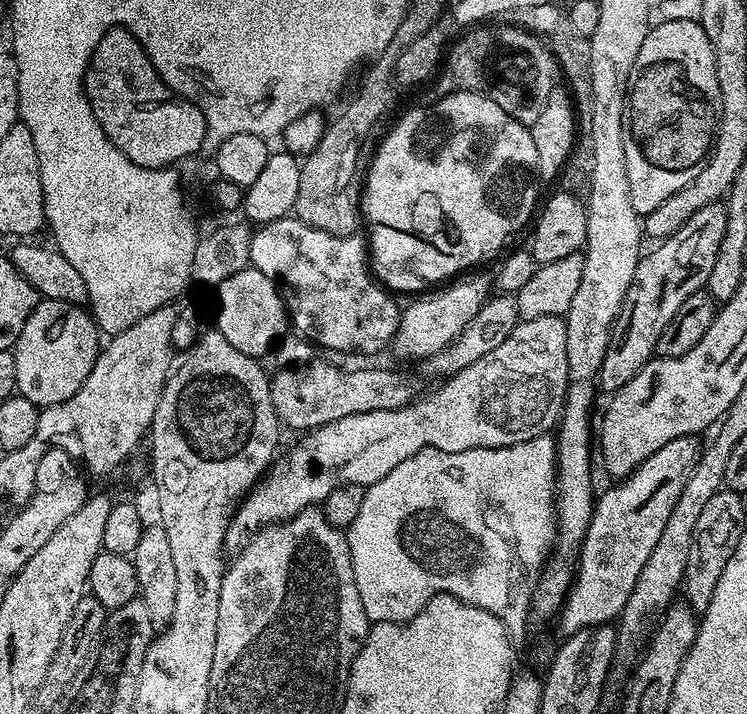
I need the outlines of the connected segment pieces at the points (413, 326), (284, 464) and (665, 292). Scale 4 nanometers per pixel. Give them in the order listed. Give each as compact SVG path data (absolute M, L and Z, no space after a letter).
M476 270L455 282L445 283L437 287L440 288L437 292L428 290L417 295L413 299L417 300L409 308L405 307L401 311L400 325L396 331L396 337L392 339L390 352L400 360L421 362L428 356L438 354L446 345L454 343L462 334L463 328L482 310L493 291L493 277L480 271L484 270Z
M564 316L521 319L509 337L499 343L490 354L483 355L472 366L448 376L441 384L444 385L434 389L429 396L421 395L401 408L350 414L350 418L338 418L338 422L330 422L301 435L300 441L289 450L288 456L281 455L271 465L267 475L239 501L224 535L225 549L243 548L252 533L267 525L279 524L297 516L303 508L319 505L338 486L367 486L386 478L386 474L390 474L394 466L406 462L406 458L418 454L423 448L447 452L461 452L471 448L501 448L551 433L557 427L560 412L564 409L564 395L568 389Z
M723 203L702 206L702 210L698 210L698 214L690 218L690 222L682 225L674 235L666 236L659 241L649 256L648 253L641 255L634 270L634 278L630 282L630 290L626 290L622 310L612 327L606 358L602 358L598 384L603 391L605 388L605 393L611 394L626 386L626 382L630 382L630 378L634 378L634 374L638 374L638 370L642 370L642 366L646 366L648 361L657 355L658 338L662 338L662 330L670 326L670 318L678 314L686 298L690 298L707 285L710 270L714 270L714 258L718 258L718 246L722 246L722 234L726 234L727 217L728 210Z

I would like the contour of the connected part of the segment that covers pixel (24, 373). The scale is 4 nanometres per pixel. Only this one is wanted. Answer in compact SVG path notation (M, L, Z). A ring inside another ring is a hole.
M41 299L30 318L26 318L14 349L18 362L17 393L37 406L66 402L86 382L101 347L102 333L87 307Z

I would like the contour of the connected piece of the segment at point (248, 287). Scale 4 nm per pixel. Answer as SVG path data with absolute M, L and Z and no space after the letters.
M249 266L238 270L238 274L230 274L230 278L226 278L220 283L219 288L215 289L214 304L215 300L215 331L220 332L222 338L226 338L226 342L230 342L230 346L234 346L234 350L238 350L242 354L264 358L268 351L271 353L277 347L278 341L289 331L290 321L288 309L284 306L284 299L280 297L280 290L276 283L270 278L266 278L266 274L262 274L262 270Z

